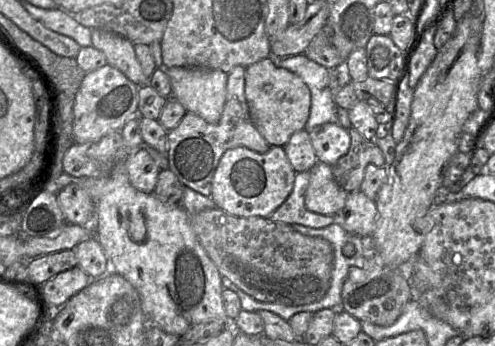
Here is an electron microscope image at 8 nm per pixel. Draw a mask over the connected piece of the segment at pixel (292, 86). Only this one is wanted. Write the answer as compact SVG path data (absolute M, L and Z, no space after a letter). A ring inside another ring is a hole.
M273 56L246 67L245 97L251 119L270 146L285 146L292 134L304 129L309 117L311 93L295 73L276 65Z

